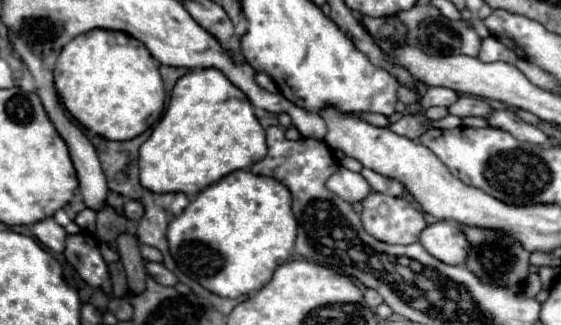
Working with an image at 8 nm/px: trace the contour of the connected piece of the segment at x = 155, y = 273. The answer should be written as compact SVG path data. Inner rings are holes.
M145 262L145 270L147 270L147 274L155 280L155 282L159 282L159 284L165 284L165 286L175 286L177 284L177 278L175 278L175 274L173 272L169 272L161 262Z

